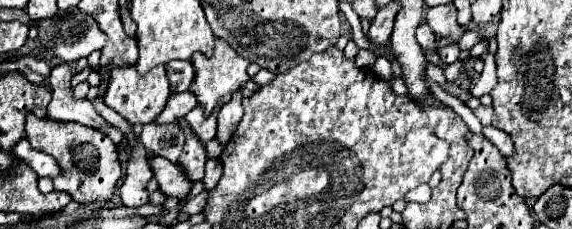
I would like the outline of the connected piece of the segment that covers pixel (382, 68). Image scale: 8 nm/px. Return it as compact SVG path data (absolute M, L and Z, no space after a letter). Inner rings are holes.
M376 57L376 63L374 63L374 71L376 75L380 75L384 81L392 83L394 81L394 73L392 73L392 67L390 67L390 61L386 57Z

